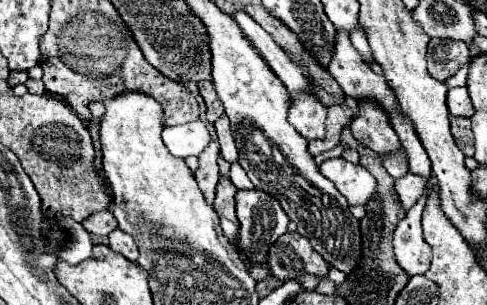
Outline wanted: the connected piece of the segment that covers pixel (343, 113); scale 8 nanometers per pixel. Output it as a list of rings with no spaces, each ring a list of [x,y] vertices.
[[[346,104],[340,106],[330,106],[328,108],[328,118],[326,118],[326,138],[322,142],[310,142],[310,152],[316,156],[324,150],[332,150],[334,146],[340,144],[340,132],[352,122],[352,108]]]

